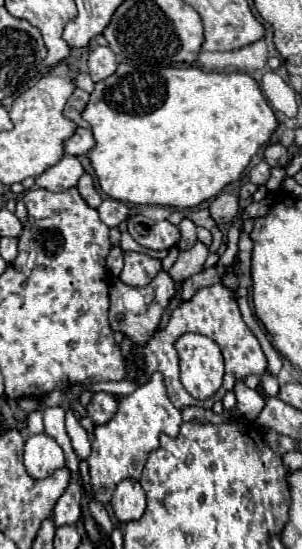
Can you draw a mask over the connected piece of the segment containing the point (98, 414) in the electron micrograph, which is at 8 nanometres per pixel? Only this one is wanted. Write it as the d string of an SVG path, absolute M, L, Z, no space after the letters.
M94 392L86 410L88 410L88 416L94 420L94 424L104 424L114 416L116 406L118 406L118 400L112 394Z

